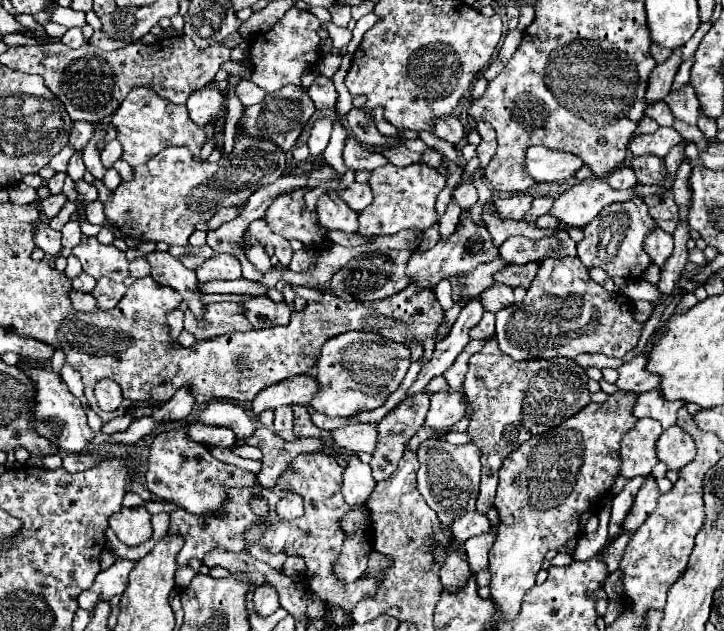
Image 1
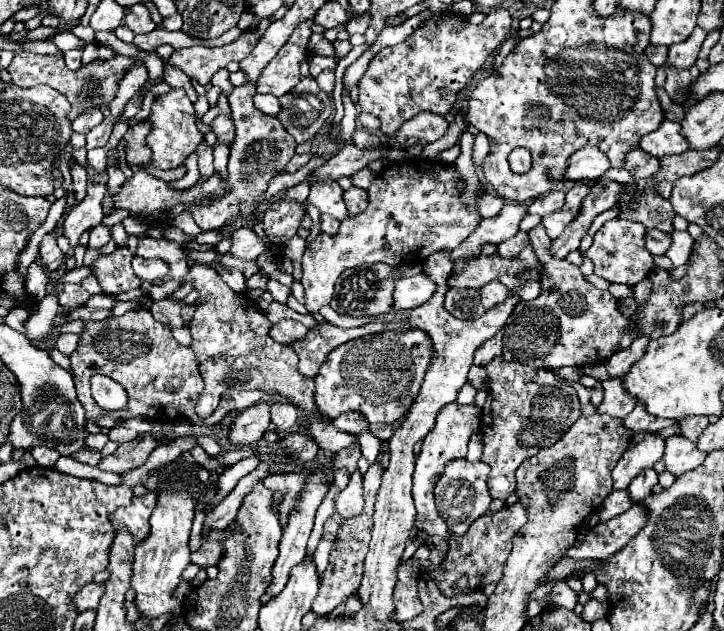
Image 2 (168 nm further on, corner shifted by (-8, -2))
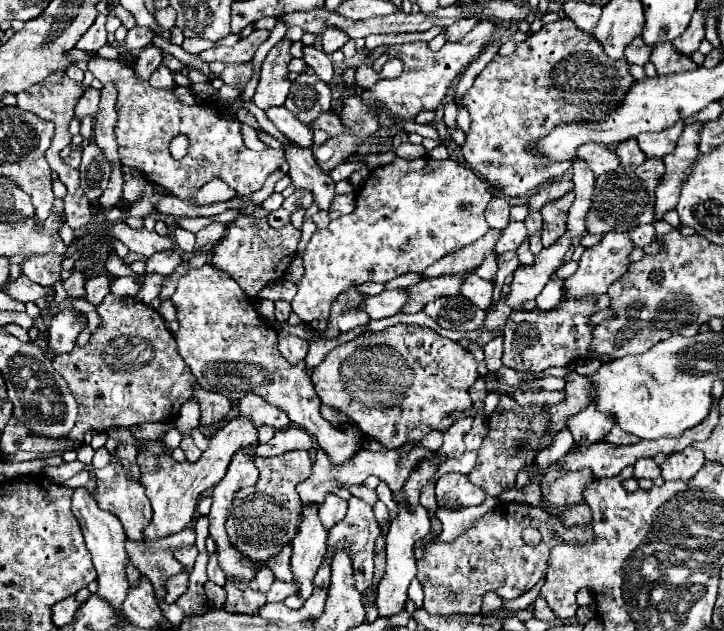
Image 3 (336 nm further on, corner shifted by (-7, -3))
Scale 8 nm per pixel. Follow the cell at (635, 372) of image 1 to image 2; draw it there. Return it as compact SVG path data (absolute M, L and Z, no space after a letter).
M623 375L603 381L603 395L605 397L599 405L599 413L607 413L611 417L625 417L637 405L635 399L623 391Z

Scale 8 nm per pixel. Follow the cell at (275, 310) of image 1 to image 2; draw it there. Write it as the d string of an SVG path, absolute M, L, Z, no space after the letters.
M281 319L279 323L271 325L271 337L283 345L291 345L293 341L303 339L307 333L307 327L293 319Z

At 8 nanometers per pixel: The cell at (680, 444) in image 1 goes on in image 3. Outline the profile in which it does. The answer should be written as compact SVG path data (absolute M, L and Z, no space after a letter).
M686 448L678 454L670 454L668 460L660 466L662 468L662 478L664 480L690 480L702 466L704 466L704 456L696 448Z

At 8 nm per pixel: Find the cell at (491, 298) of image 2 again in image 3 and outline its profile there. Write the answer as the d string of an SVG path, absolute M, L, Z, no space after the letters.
M470 272L464 276L464 282L460 286L460 294L464 298L468 298L474 306L486 310L492 302L492 292L494 292L494 284L488 280L482 280L478 274Z

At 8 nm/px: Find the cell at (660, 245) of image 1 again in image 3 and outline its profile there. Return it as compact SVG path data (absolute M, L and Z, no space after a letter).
M646 224L646 226L638 226L634 228L632 232L628 232L630 240L638 246L638 248L644 248L648 246L652 240L654 240L654 226L652 224Z

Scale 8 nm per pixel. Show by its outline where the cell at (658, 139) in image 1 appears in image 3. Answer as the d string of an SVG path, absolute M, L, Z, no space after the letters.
M680 120L678 124L662 130L662 132L654 132L654 134L642 134L638 136L638 144L642 148L642 152L648 156L648 158L662 158L666 154L670 154L676 144L678 144L678 136L682 134L682 128L684 128L684 122Z

